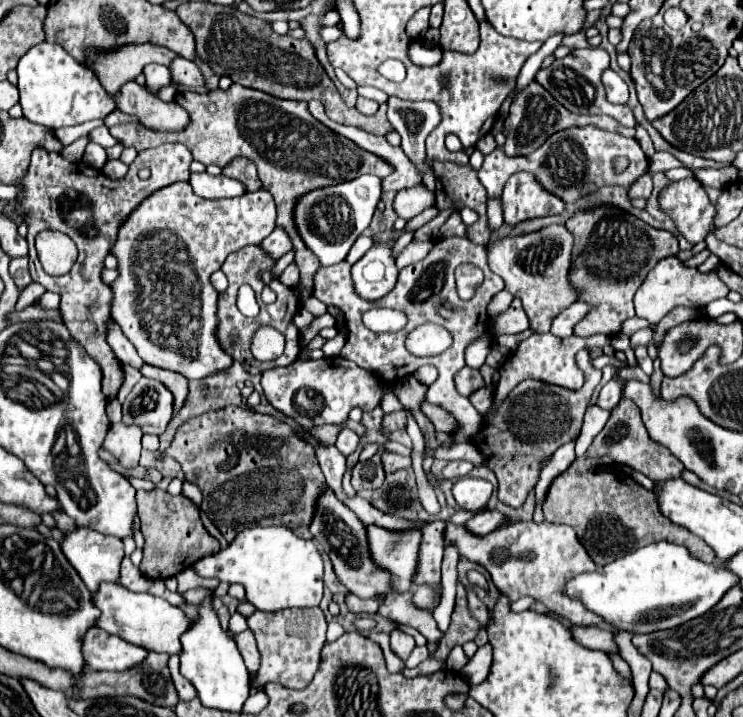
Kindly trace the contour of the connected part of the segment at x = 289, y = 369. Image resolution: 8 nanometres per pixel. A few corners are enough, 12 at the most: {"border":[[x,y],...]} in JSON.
{"border":[[341,356],[267,370],[271,406],[303,428],[379,406],[383,384]]}

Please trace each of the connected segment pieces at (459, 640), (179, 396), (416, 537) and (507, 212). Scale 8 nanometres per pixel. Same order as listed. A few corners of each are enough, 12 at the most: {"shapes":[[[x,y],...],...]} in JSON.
{"shapes":[[[457,580],[457,598],[447,646],[437,658],[445,658],[457,644],[475,640],[481,624],[467,608],[465,586]],[[143,364],[141,374],[157,378],[173,392],[175,412],[187,396],[187,378]],[[367,526],[373,560],[411,590],[421,532]],[[515,172],[503,188],[505,222],[561,214],[531,172]]]}

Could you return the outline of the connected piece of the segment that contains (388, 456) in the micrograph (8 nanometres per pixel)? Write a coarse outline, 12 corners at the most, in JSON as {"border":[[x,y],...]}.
{"border":[[395,452],[383,454],[385,472],[411,466],[411,458]]}

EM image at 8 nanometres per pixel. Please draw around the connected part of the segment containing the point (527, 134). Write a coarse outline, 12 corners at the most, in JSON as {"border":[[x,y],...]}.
{"border":[[539,82],[511,102],[507,156],[535,152],[551,134],[595,124],[635,136],[611,116],[571,114]]}

